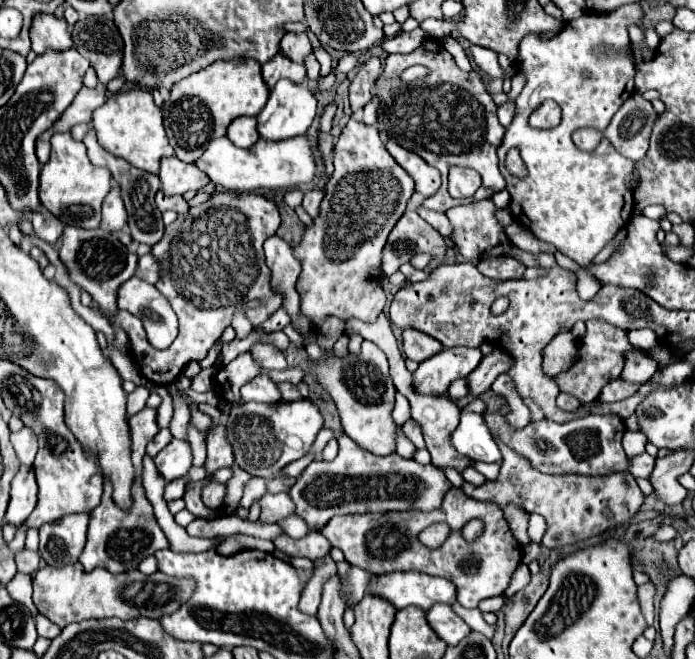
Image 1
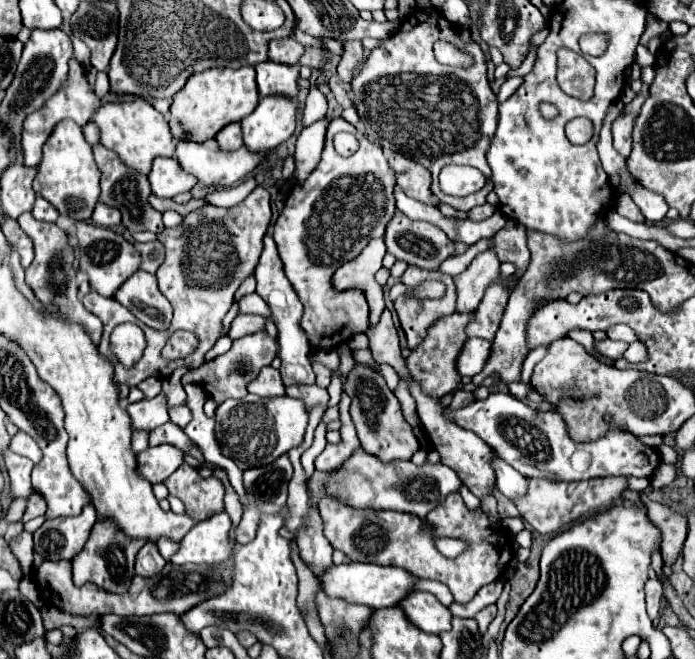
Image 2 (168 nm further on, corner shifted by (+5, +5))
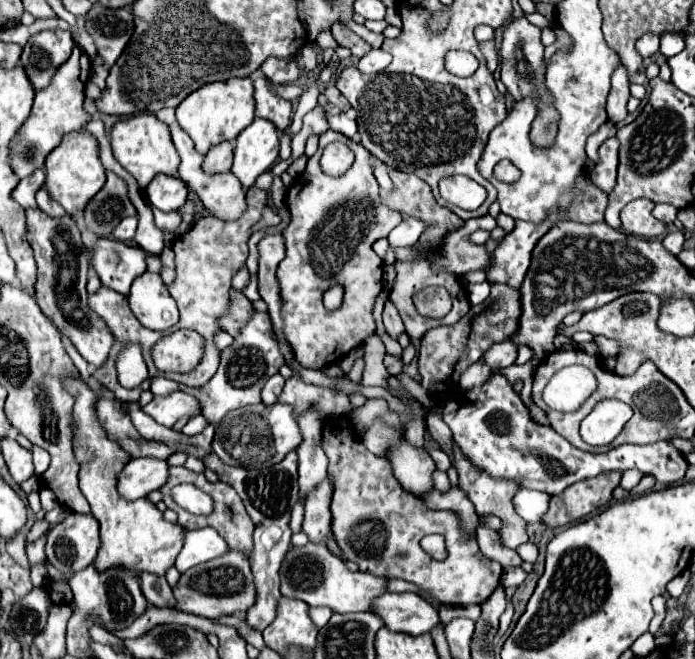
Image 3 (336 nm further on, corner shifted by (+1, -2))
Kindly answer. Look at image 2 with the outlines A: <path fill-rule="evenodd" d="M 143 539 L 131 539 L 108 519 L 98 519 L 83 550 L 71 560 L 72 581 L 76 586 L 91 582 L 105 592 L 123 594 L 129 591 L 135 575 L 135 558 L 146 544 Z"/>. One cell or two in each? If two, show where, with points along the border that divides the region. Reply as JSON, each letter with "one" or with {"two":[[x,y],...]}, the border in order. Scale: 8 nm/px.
{"A":"one"}

